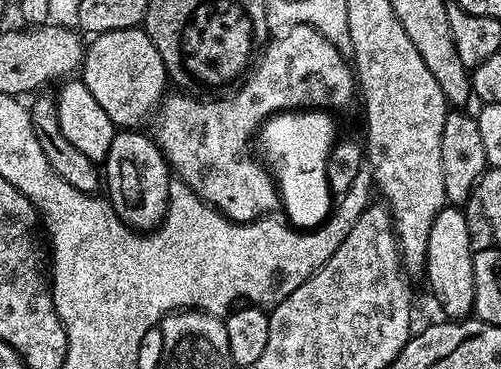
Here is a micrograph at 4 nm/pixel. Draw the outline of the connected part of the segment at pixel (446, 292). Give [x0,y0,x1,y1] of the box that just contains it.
[423,205,474,321]

